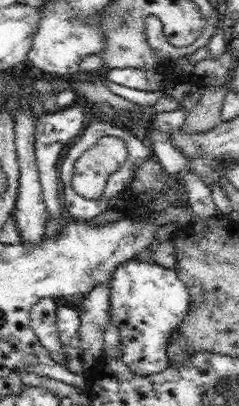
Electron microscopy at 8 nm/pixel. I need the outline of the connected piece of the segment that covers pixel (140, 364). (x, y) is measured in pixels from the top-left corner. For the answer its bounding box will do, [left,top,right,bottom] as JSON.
[110,260,189,377]

